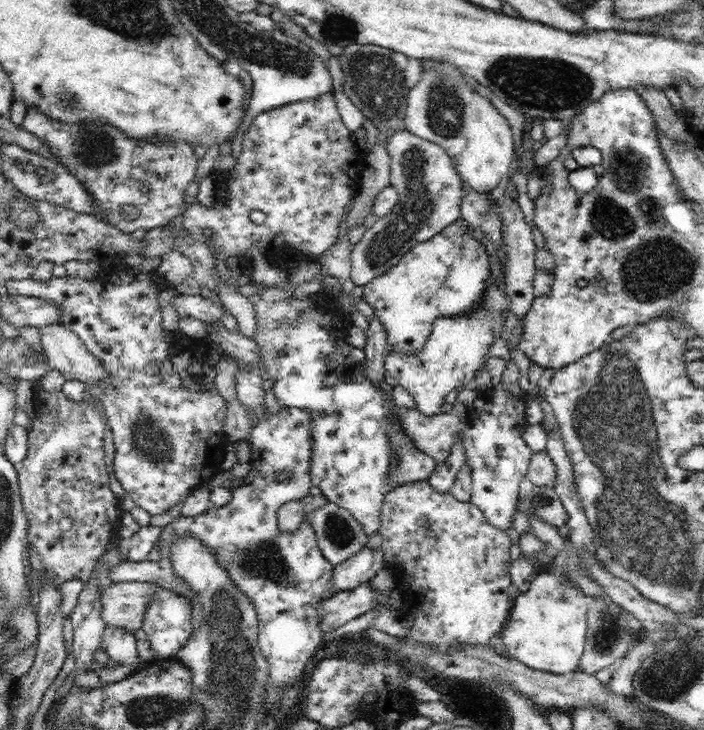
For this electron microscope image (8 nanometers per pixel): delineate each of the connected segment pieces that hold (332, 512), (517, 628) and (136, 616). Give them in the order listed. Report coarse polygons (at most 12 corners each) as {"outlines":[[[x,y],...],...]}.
{"outlines":[[[330,503],[311,516],[335,566],[366,547],[370,534]],[[547,569],[512,599],[499,637],[531,669],[576,671],[584,592]],[[120,582],[102,597],[112,626],[143,628],[162,590],[150,582]]]}

